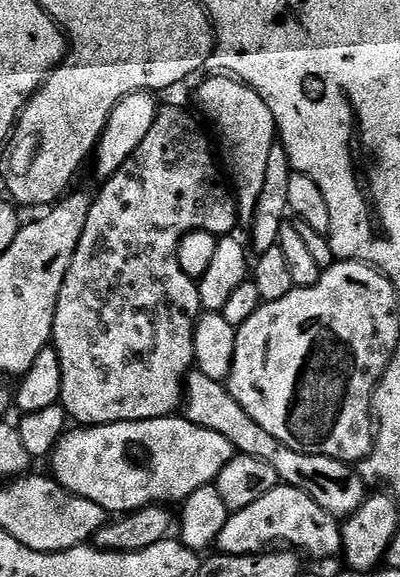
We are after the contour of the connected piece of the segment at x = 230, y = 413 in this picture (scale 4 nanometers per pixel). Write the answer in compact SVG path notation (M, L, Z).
M197 371L191 372L184 382L184 416L208 431L216 431L216 435L224 435L224 439L228 439L228 443L232 443L241 456L255 457L271 465L281 484L291 485L312 495L312 499L316 499L324 511L336 518L349 517L366 502L367 482L353 464L292 451L287 445L281 445L276 435L268 435L268 431L264 431L264 427L260 427L260 423L256 423L256 419L252 419L248 411L240 407L240 403L236 403L229 388L221 381L208 379L208 375Z

